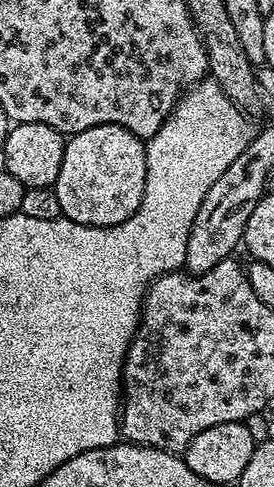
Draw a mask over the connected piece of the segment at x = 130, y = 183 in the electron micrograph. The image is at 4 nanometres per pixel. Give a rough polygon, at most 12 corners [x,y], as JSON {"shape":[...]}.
{"shape":[[102,124],[64,143],[61,215],[122,224],[142,204],[145,143]]}

